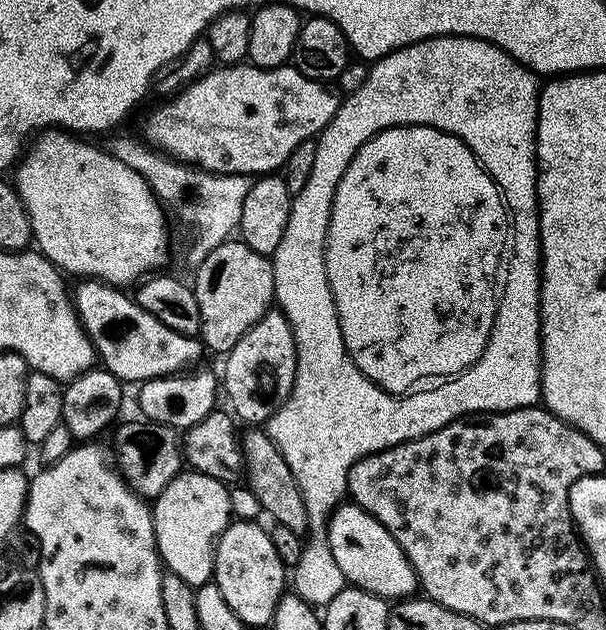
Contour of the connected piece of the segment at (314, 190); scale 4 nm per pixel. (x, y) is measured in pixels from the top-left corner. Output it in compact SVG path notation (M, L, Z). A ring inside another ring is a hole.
M434 36L428 40L419 40L415 44L405 46L396 52L390 52L388 56L382 56L380 60L374 61L367 69L365 82L361 82L361 86L357 86L357 90L348 92L342 97L337 114L323 127L322 132L319 133L315 140L316 158L313 161L312 173L309 174L304 188L300 192L294 193L291 202L289 222L285 226L285 234L281 234L281 246L277 246L273 257L273 263L275 265L274 303L277 305L278 311L282 312L285 319L289 322L291 333L295 339L295 381L293 382L287 401L267 419L265 431L267 437L277 446L277 450L281 450L285 462L289 462L289 470L293 470L293 478L297 478L297 486L301 486L301 498L305 498L307 523L310 525L309 539L303 545L301 558L293 565L293 590L303 601L314 606L316 609L326 609L327 604L333 602L333 598L337 598L337 594L341 594L343 588L348 587L347 580L341 574L341 566L337 566L337 562L333 562L331 547L327 545L326 523L331 513L340 504L344 503L345 493L347 491L347 475L356 462L366 456L377 454L386 448L392 448L398 444L404 444L410 440L421 438L433 430L441 430L441 426L445 426L449 422L460 418L466 418L472 414L508 412L509 410L517 410L518 408L533 408L540 403L541 393L539 383L541 382L541 370L543 369L543 335L541 334L541 322L539 321L539 265L541 263L541 253L539 250L539 196L535 192L535 181L537 179L535 139L537 138L540 87L541 84L537 79L536 73L529 71L524 64L514 60L509 53L501 50L496 44L490 44L489 42L478 40L472 36ZM499 262L503 266L507 265L507 277L503 280L503 293L500 294L499 305L495 308L495 271L499 268ZM394 392L423 392L423 396L411 396L411 400L399 400L395 397Z

